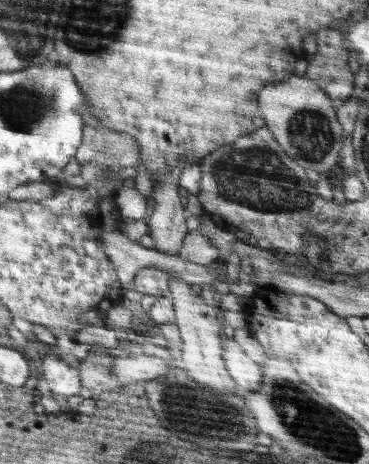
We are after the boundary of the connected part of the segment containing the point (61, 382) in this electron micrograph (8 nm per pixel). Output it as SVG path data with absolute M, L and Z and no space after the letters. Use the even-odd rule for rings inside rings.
M46 354L41 364L46 384L53 394L60 397L78 395L83 385L80 370L55 355Z

